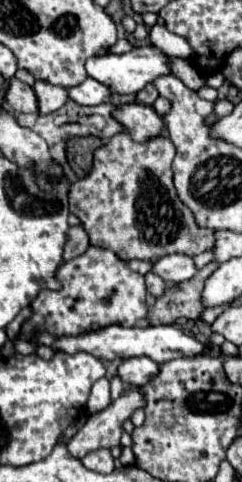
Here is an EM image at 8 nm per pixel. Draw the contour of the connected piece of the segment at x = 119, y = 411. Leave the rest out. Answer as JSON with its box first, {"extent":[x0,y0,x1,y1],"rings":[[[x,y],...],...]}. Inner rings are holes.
{"extent":[67,387,145,459],"rings":[[[135,387],[127,389],[119,399],[115,399],[107,409],[89,415],[87,423],[67,441],[67,451],[75,459],[83,459],[89,451],[95,449],[111,449],[119,445],[123,421],[131,417],[131,413],[139,407],[145,407],[143,393]]]}

